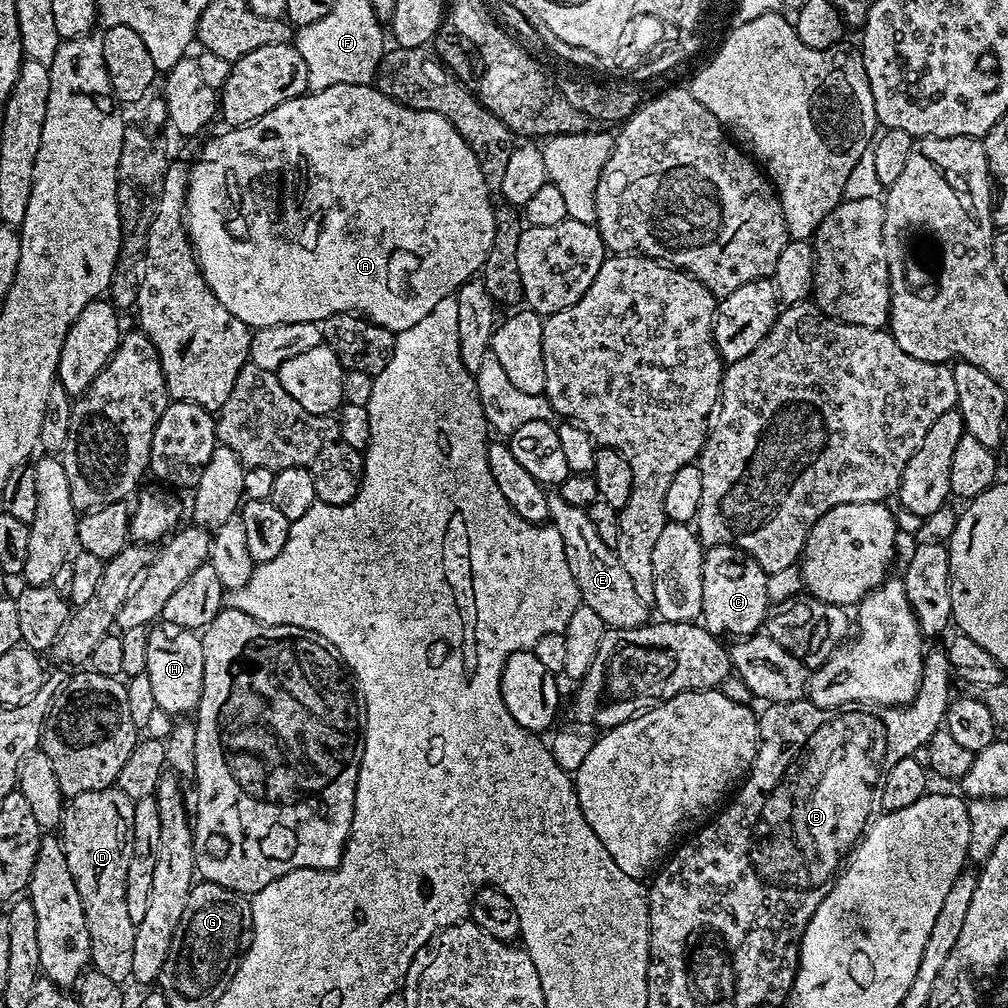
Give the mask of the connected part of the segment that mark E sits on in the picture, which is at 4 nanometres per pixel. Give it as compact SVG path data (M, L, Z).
M552 490L547 496L547 512L549 523L562 537L567 566L578 586L581 603L598 614L605 627L629 629L630 626L647 623L650 618L649 607L635 593L630 577L623 569L622 562L618 561L615 549L606 546L595 533L587 509L571 505L562 498L559 491Z

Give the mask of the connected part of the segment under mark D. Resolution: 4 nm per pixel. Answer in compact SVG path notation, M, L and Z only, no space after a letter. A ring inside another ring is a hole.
M113 786L94 790L86 794L78 794L67 801L62 817L62 843L64 853L66 854L66 866L70 866L70 874L74 874L74 886L78 886L78 895L82 898L82 910L86 910L86 926L90 930L90 950L92 958L91 967L98 969L106 978L117 982L127 981L132 974L132 963L134 962L134 934L136 933L136 924L130 922L130 913L126 910L126 870L130 866L130 854L132 853L132 839L134 838L134 801L126 794L122 794L119 788Z

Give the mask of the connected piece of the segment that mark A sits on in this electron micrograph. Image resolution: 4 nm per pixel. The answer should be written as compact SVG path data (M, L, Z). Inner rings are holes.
M339 84L338 86L330 86L329 88L324 88L321 92L309 91L307 94L302 96L296 96L292 100L287 100L282 102L276 108L267 111L266 114L261 116L261 118L251 120L248 124L235 125L226 129L224 132L212 137L202 148L198 160L189 167L188 176L188 188L187 196L184 202L184 228L188 234L189 242L192 244L192 249L195 252L195 257L200 265L200 270L202 275L204 275L205 282L209 286L214 294L214 298L226 306L227 310L230 310L234 314L235 318L240 318L248 327L252 330L258 328L265 328L266 326L276 326L282 322L310 322L315 324L321 320L326 319L330 314L335 312L355 312L357 314L363 314L367 319L373 320L378 326L383 328L389 328L390 331L397 334L410 330L411 328L420 325L423 320L428 318L430 310L434 310L434 306L438 306L438 302L443 296L452 296L457 290L455 288L460 288L472 275L479 273L483 269L486 258L490 254L492 249L492 243L494 242L494 234L496 233L496 213L494 211L494 203L488 195L490 195L490 189L488 183L484 180L484 175L482 170L478 166L478 158L474 154L474 150L470 150L470 146L462 138L462 134L458 134L458 130L454 130L454 126L446 118L442 118L442 114L437 112L427 112L426 110L414 110L410 106L405 104L399 104L394 98L390 98L384 92L381 92L379 88L373 86L372 84ZM304 142L330 142L330 144L336 144L336 156L340 158L340 162L336 166L342 166L342 180L336 178L336 192L328 192L328 204L324 204L324 208L320 208L320 214L314 210L316 206L322 206L320 202L312 206L312 210L308 208L296 208L298 212L294 214L292 210L294 208L283 208L283 203L288 203L288 194L290 188L294 187L293 184L286 184L286 178L292 180L294 176L294 164L298 164L300 160L300 150L306 150L304 148Z

